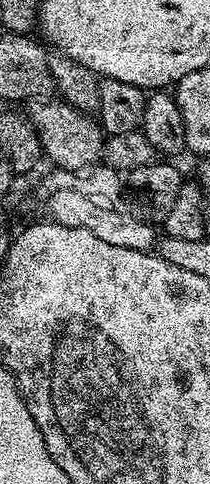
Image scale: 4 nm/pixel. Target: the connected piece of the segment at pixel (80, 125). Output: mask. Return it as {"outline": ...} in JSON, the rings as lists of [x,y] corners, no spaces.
{"outline":[[[45,98],[28,108],[27,115],[41,139],[41,151],[54,169],[84,173],[102,163],[107,136],[92,115],[75,110],[60,98]]]}

